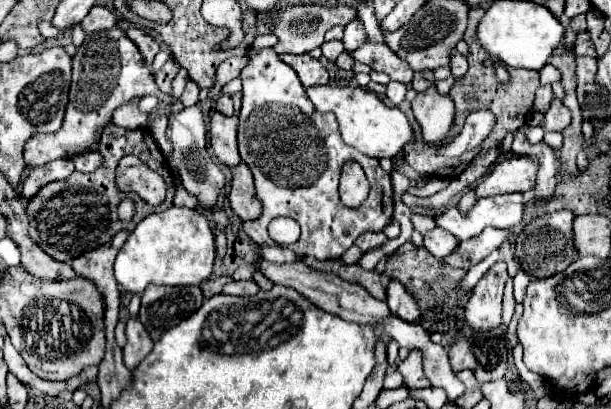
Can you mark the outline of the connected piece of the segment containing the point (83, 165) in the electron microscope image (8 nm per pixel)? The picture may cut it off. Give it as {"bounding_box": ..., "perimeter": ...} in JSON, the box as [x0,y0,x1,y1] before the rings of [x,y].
{"bounding_box":[72,150,102,172],"perimeter":[[[94,150],[94,152],[84,152],[84,154],[76,156],[76,158],[72,158],[72,162],[74,162],[76,170],[80,170],[80,172],[92,172],[92,170],[96,170],[100,166],[102,156]]]}

